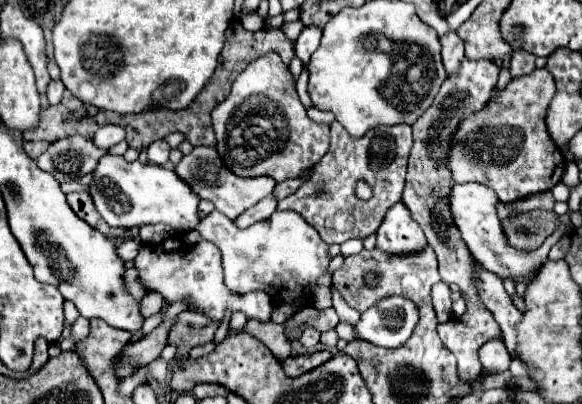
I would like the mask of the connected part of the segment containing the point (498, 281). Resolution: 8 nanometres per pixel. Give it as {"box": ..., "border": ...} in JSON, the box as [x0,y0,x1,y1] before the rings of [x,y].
{"box":[474,260,520,358],"border":[[[474,260],[474,282],[480,300],[484,306],[492,312],[494,320],[498,322],[502,330],[502,338],[506,342],[506,347],[513,358],[516,358],[516,320],[520,320],[520,310],[512,304],[510,296],[506,294],[502,286],[502,278],[496,274],[484,270],[476,260]]]}

